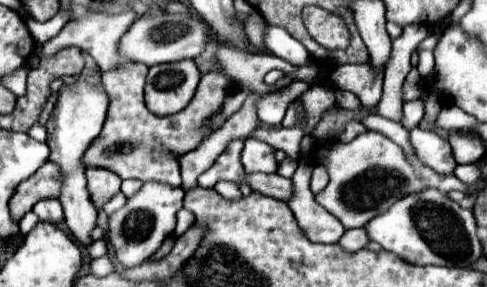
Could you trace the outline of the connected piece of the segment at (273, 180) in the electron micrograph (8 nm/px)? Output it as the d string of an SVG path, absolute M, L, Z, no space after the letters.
M246 174L246 178L248 178L250 188L264 196L272 196L272 198L284 200L284 202L294 196L292 180L282 178L278 174Z

